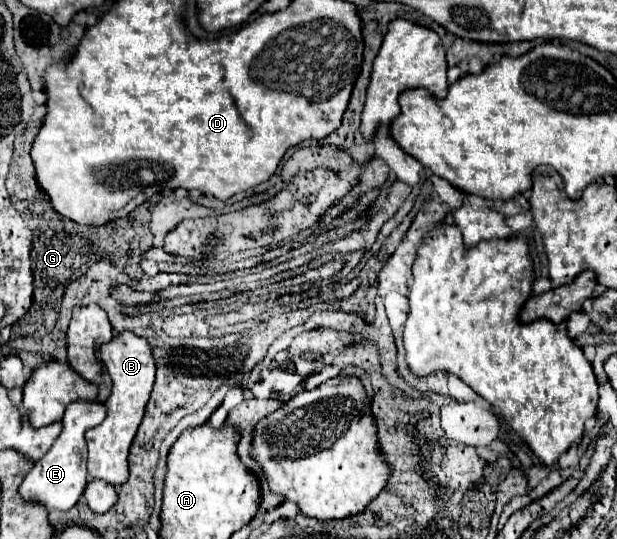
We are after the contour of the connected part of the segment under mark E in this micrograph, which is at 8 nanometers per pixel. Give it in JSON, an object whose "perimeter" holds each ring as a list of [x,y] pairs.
{"perimeter":[[[76,400],[70,402],[70,406],[64,412],[62,424],[64,430],[52,444],[52,448],[34,464],[34,468],[28,472],[26,480],[20,486],[20,494],[26,500],[42,502],[48,510],[70,510],[78,498],[82,496],[86,484],[88,484],[88,472],[86,472],[86,440],[84,432],[88,428],[98,426],[106,416],[106,408],[102,402],[88,402],[88,400]]]}

